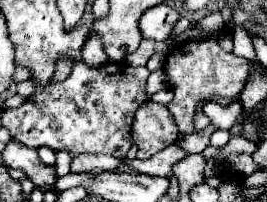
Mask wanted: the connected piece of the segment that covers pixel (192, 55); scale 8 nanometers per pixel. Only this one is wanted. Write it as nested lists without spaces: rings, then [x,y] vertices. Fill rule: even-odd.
[[[192,39],[180,47],[174,47],[168,57],[164,71],[168,75],[168,89],[174,93],[174,99],[168,103],[176,127],[182,135],[194,133],[194,109],[198,103],[208,101],[210,97],[232,97],[242,93],[248,79],[248,61],[234,53],[224,51],[216,39]]]

